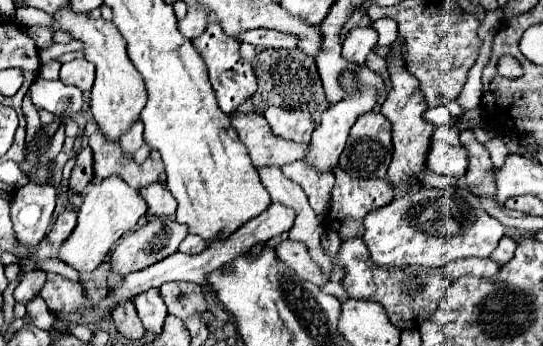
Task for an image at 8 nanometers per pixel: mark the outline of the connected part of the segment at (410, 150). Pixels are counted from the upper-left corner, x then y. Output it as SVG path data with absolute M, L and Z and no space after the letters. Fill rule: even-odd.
M395 40L389 46L389 54L385 56L387 60L387 70L389 70L389 80L391 80L391 90L381 106L381 114L391 122L391 136L393 136L393 160L391 166L387 170L387 180L391 180L393 186L405 186L405 182L409 182L413 176L417 176L423 168L425 168L425 154L431 142L431 132L433 126L429 122L421 120L421 114L425 112L427 104L421 96L419 90L419 82L415 80L415 76L411 76L407 72L405 60L403 60L403 42Z

